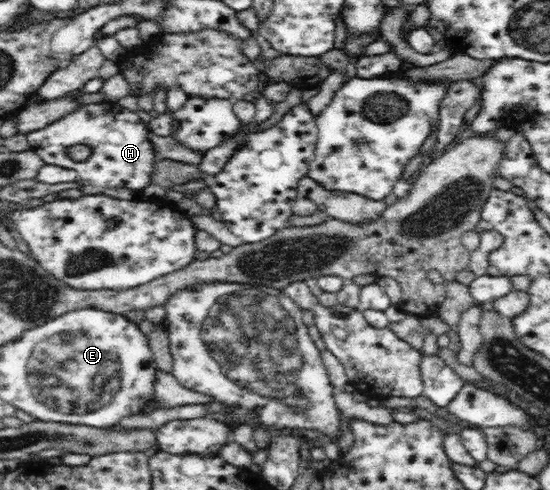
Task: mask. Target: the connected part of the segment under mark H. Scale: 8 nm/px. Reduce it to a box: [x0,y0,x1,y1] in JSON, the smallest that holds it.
[25,105,159,191]

